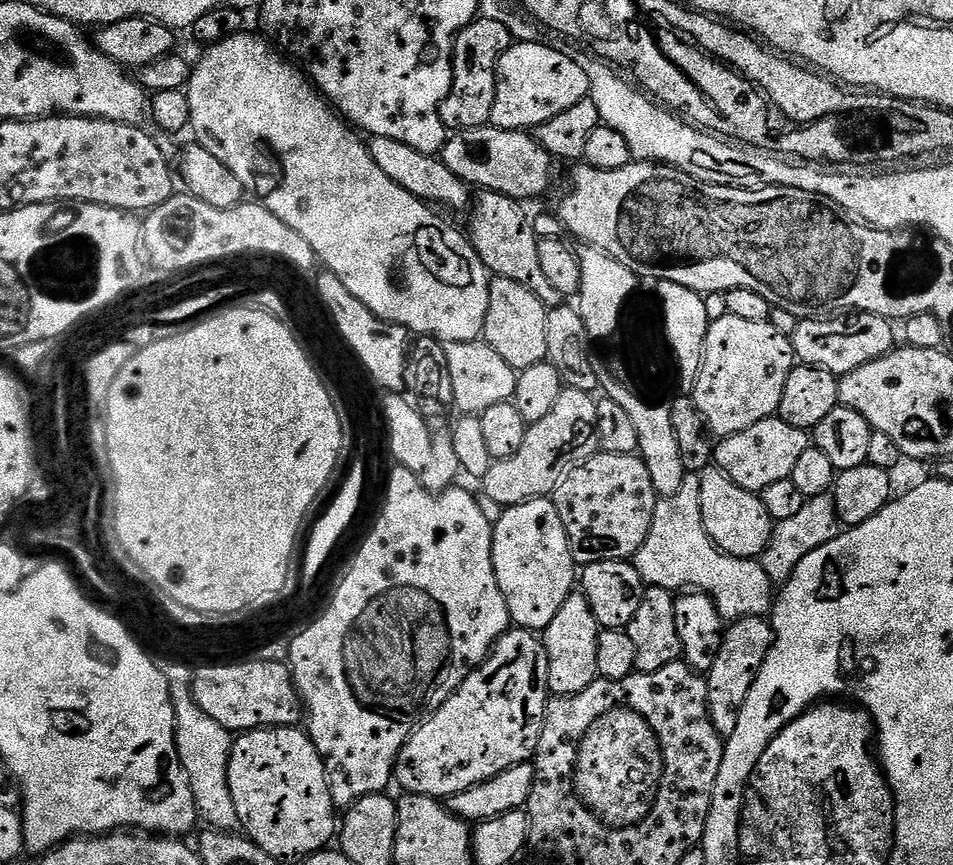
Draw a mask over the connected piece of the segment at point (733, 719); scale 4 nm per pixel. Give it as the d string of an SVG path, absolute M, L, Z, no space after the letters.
M747 616L745 620L733 620L725 627L724 641L718 650L718 658L714 658L714 666L706 673L708 681L708 705L710 716L714 722L714 730L722 737L734 734L738 727L740 707L750 694L750 686L758 678L758 670L762 670L762 662L772 649L772 625L763 616Z

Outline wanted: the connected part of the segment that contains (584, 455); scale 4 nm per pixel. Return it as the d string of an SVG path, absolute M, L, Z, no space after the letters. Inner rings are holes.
M565 387L556 405L550 409L550 414L528 426L518 454L495 461L490 466L482 481L482 492L505 506L551 497L567 472L598 451L597 401L592 399L589 393Z

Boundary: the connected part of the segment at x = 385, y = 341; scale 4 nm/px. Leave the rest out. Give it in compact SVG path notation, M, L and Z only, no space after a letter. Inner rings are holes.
M321 271L318 281L319 293L327 301L328 309L331 309L335 320L339 321L340 328L344 330L344 335L348 336L353 347L357 348L357 352L364 356L364 361L369 368L372 368L373 375L382 384L386 384L388 389L403 391L406 386L406 373L410 361L410 333L408 329L403 328L400 324L389 324L387 320L375 316L369 308L362 306L362 302L358 302L358 298L354 298L354 294L350 294L350 290L346 290L346 286L342 286L342 278L338 278L333 272Z

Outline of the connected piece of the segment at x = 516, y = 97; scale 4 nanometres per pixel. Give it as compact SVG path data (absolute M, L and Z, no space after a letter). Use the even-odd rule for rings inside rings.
M517 41L500 56L491 127L512 131L535 129L585 99L590 91L586 70L568 55L536 41Z

